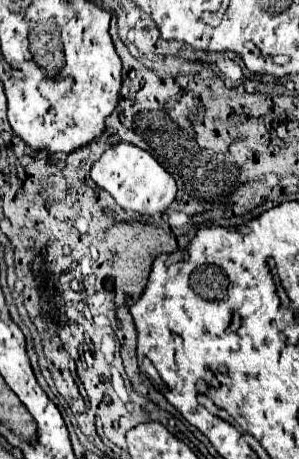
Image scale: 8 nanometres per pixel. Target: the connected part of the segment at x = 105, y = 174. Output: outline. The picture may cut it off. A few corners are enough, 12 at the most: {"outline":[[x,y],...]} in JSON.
{"outline":[[125,142],[91,178],[125,212],[161,216],[175,180],[149,152]]}

